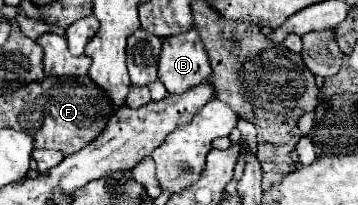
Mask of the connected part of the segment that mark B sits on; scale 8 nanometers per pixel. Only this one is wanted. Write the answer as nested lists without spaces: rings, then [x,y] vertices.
[[[196,27],[162,41],[158,79],[164,83],[168,93],[184,93],[190,87],[204,83],[210,75],[212,67],[208,51]]]

